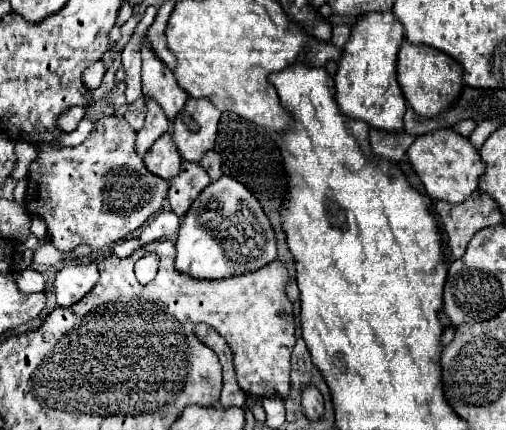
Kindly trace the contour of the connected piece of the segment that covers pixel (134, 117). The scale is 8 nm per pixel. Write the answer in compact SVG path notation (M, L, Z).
M140 97L140 99L136 99L134 103L128 105L124 119L130 123L130 127L134 131L140 131L142 125L144 125L144 117L146 117L146 101L144 101L144 97Z

